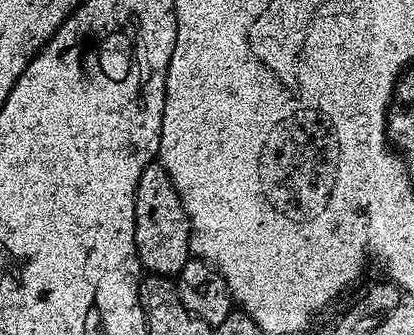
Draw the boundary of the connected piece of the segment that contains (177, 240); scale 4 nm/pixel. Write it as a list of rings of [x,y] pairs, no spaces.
[[[155,160],[140,172],[140,184],[136,184],[136,252],[143,271],[151,274],[177,276],[184,264],[190,261],[190,221],[184,212],[184,204],[168,176],[165,166]]]

